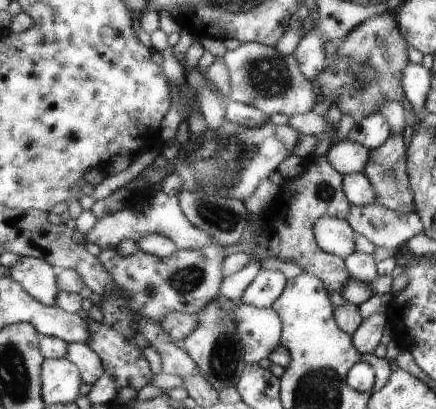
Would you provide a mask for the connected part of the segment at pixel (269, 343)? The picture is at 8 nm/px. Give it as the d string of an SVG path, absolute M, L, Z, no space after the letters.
M237 302L229 314L239 322L237 332L241 336L246 364L259 364L280 346L282 322L272 307L255 308L245 302Z

